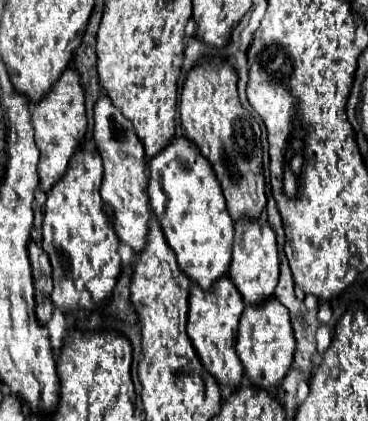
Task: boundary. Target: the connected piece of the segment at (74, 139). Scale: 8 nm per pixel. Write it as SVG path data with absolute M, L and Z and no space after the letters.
M67 67L59 81L49 89L49 93L31 107L31 121L35 129L35 143L41 151L39 159L39 185L43 191L49 191L57 179L69 167L69 159L81 147L83 135L87 131L87 115L85 115L85 93L81 87L81 77L75 67Z

